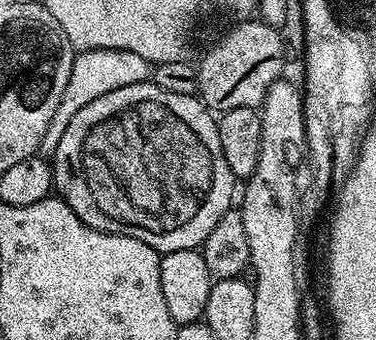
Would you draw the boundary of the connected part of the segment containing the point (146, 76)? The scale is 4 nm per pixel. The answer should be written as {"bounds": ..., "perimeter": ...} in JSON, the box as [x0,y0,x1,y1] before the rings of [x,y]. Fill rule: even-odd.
{"bounds":[43,50,151,146],"perimeter":[[[81,50],[72,63],[72,79],[68,79],[68,87],[64,87],[64,99],[60,99],[60,107],[56,107],[56,115],[52,115],[52,123],[48,127],[48,131],[44,131],[43,146],[58,145],[60,135],[64,135],[64,127],[68,127],[68,123],[72,123],[72,115],[76,115],[76,111],[80,111],[80,107],[88,107],[88,103],[92,103],[92,99],[100,99],[100,95],[108,95],[108,91],[116,91],[116,87],[132,87],[132,83],[149,81],[151,77],[151,62],[140,59],[140,55],[136,55],[136,51]]]}

